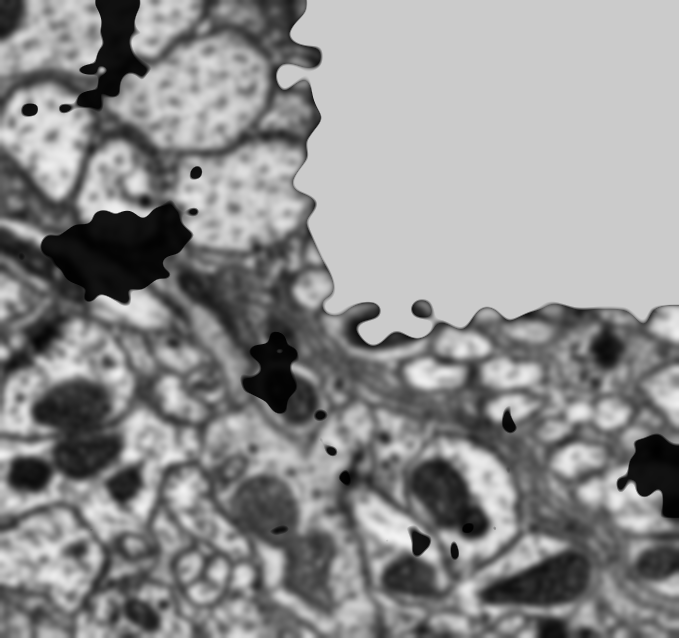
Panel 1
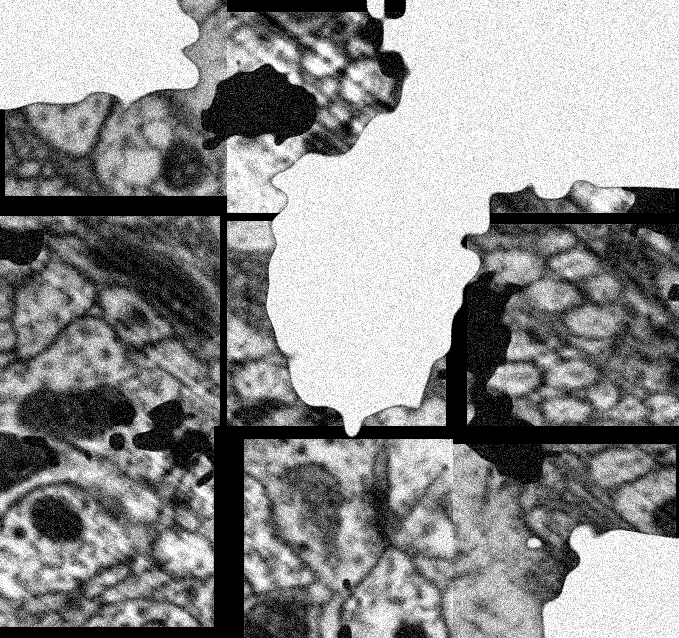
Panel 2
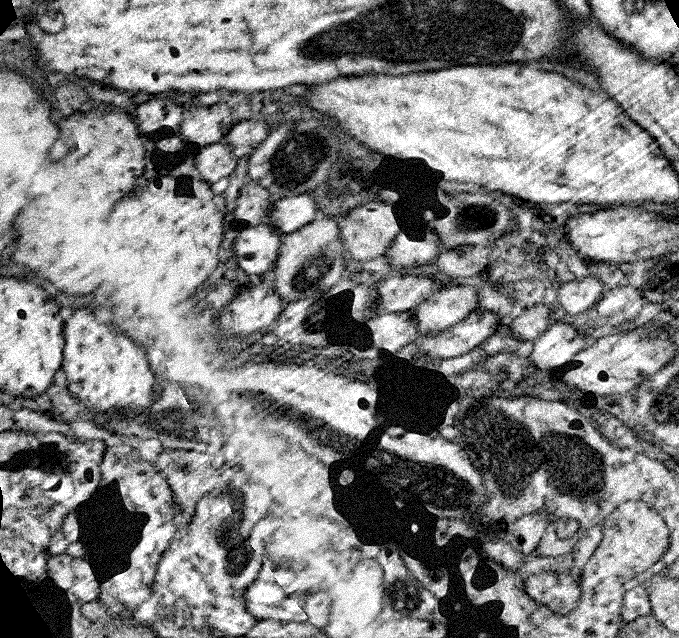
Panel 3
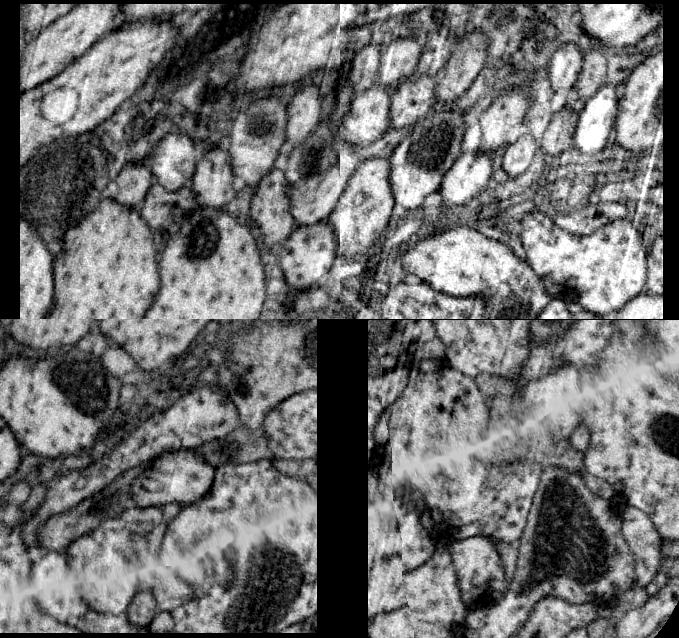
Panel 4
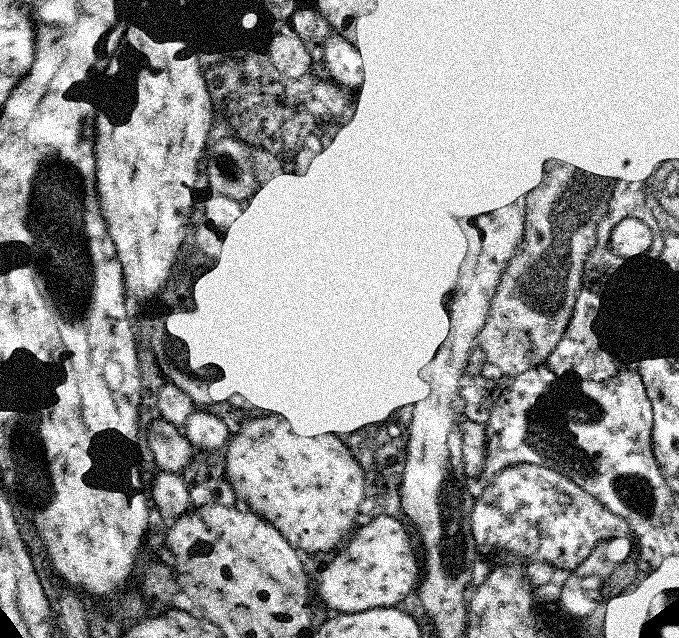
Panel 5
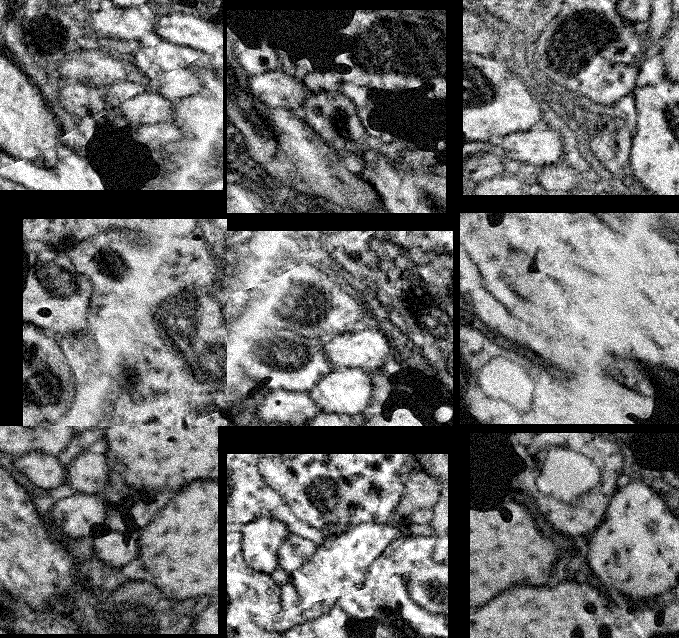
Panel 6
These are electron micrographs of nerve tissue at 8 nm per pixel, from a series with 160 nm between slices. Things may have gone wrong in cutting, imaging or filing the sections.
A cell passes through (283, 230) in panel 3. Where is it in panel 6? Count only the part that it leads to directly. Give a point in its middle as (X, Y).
(293, 408)

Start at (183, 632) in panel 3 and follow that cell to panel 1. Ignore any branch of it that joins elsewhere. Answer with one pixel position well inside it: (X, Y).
(113, 476)

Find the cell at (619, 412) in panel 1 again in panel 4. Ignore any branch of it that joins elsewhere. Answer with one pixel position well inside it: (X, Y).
(565, 68)

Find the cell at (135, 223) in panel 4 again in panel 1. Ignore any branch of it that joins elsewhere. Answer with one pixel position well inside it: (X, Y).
(201, 99)

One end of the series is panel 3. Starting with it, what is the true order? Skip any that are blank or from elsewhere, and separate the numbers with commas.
3, 5, 1, 6, 2, 4

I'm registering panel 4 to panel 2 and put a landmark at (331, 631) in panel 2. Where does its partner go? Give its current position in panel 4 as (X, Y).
(602, 484)

